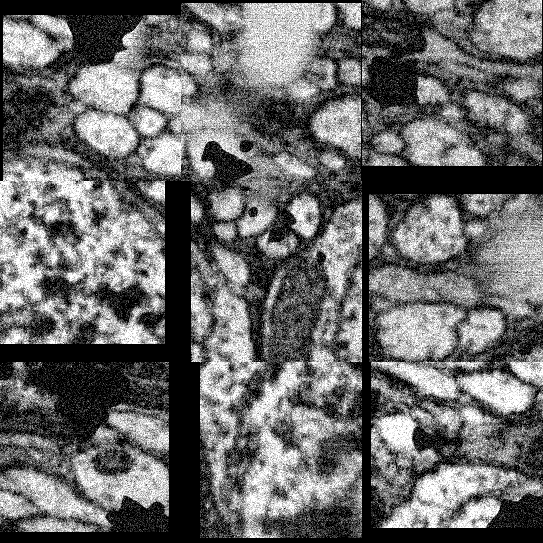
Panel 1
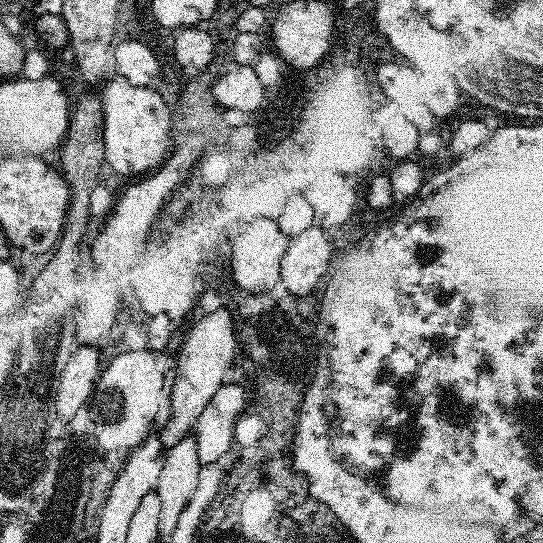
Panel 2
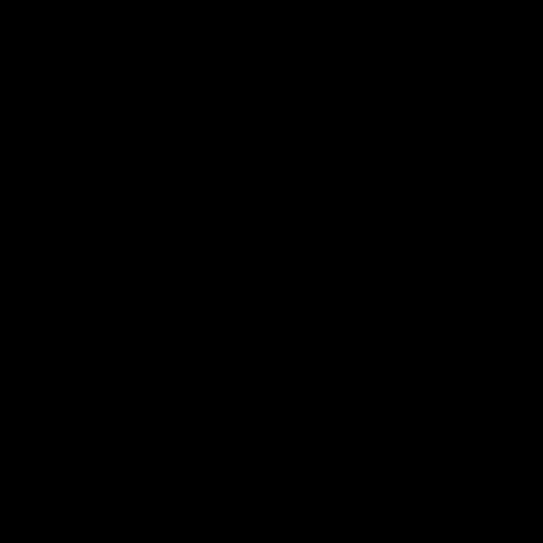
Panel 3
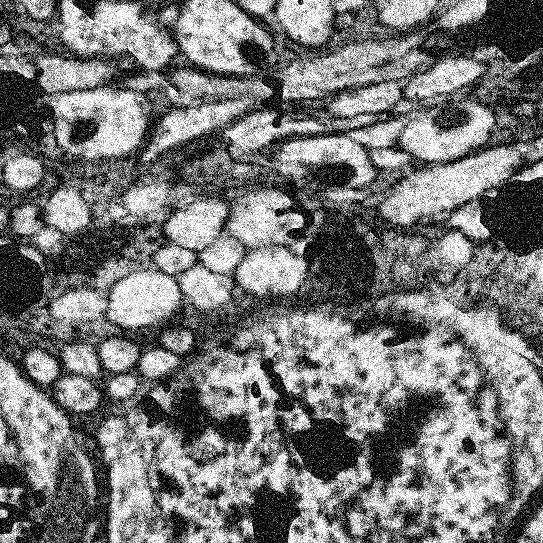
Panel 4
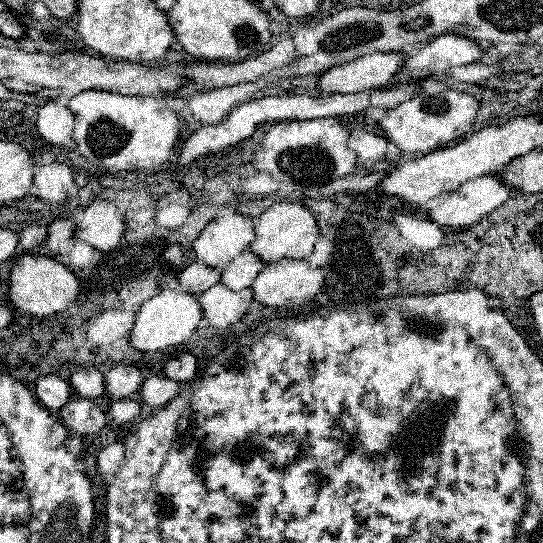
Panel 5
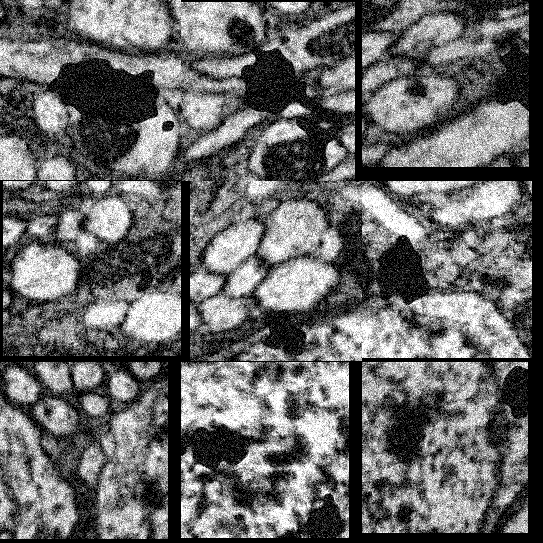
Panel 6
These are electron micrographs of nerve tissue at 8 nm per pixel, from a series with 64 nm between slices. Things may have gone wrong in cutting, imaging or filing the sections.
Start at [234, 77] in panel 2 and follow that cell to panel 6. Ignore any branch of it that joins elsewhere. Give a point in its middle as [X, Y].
[110, 220]

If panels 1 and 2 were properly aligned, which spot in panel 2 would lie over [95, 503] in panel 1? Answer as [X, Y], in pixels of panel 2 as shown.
[153, 423]

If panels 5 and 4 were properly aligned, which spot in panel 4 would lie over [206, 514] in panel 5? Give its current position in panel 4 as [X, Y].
[202, 488]

